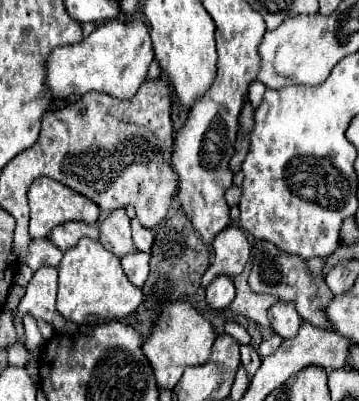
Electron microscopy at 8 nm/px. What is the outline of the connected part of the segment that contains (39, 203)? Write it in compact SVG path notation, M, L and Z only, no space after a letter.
M39 177L33 181L33 185L29 189L29 207L31 207L29 233L33 239L47 237L53 227L67 223L67 221L95 223L101 217L101 209L93 201L89 201L85 195L73 191L71 187L65 187L63 183L55 181L55 179L45 179L45 177Z

